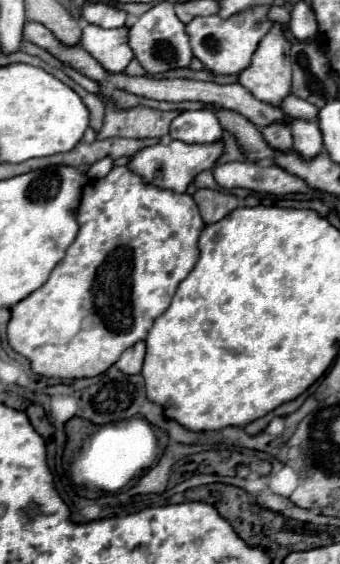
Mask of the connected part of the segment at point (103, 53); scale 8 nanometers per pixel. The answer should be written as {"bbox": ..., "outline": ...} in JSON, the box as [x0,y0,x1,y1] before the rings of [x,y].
{"bbox":[81,25,133,73],"outline":[[[87,25],[83,29],[81,47],[107,71],[123,73],[133,51],[127,47],[127,29],[101,29],[97,25]]]}

